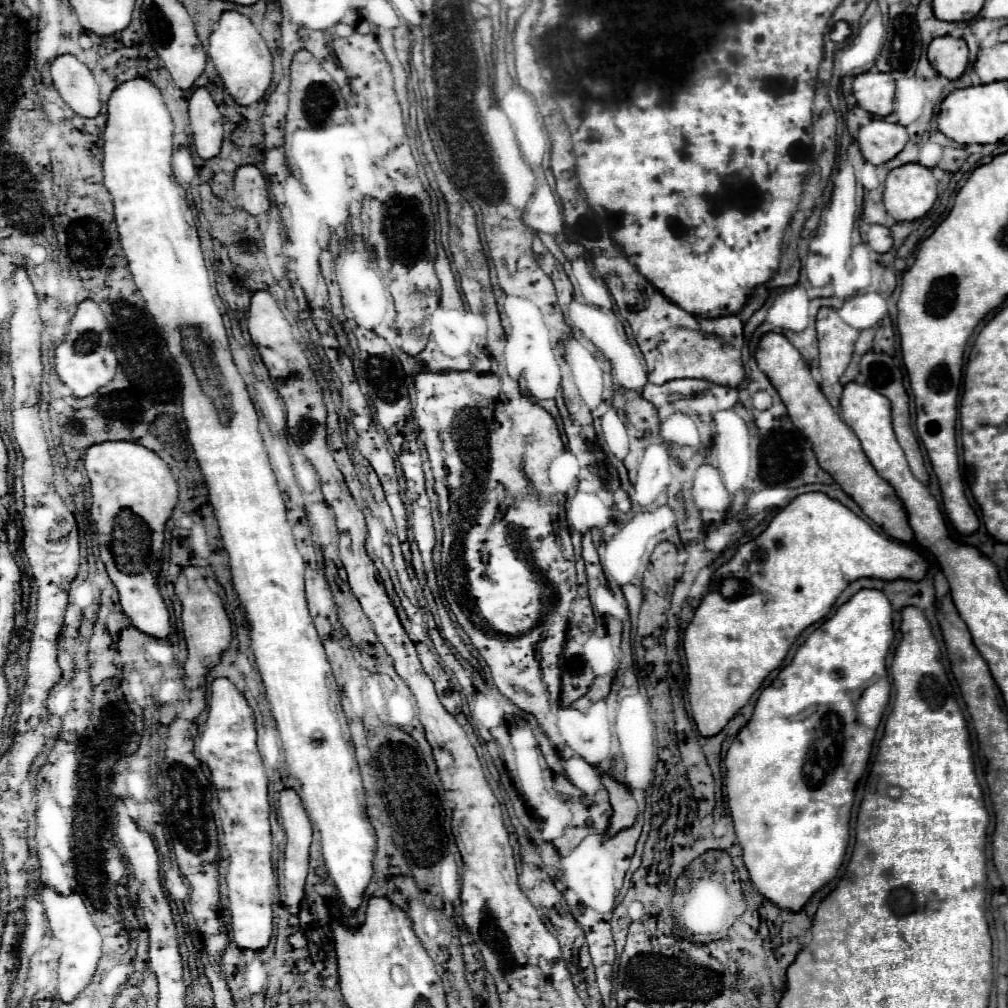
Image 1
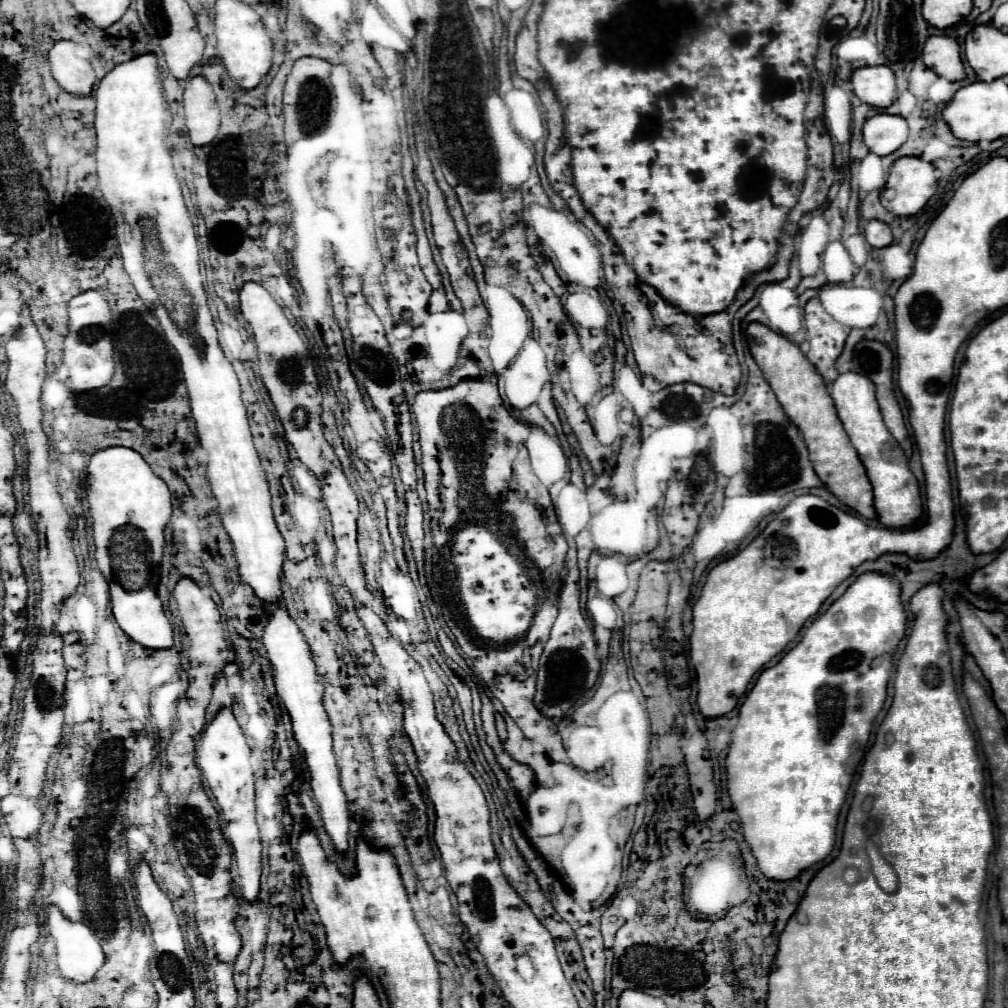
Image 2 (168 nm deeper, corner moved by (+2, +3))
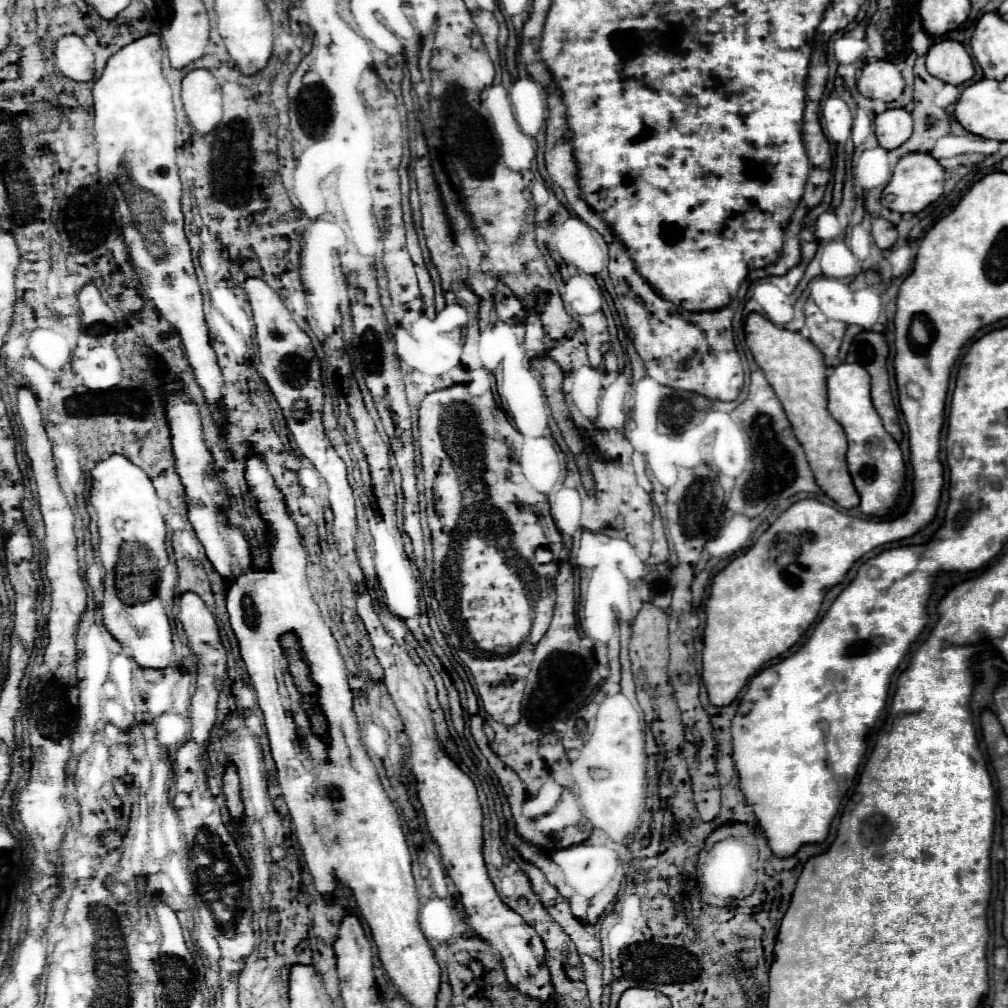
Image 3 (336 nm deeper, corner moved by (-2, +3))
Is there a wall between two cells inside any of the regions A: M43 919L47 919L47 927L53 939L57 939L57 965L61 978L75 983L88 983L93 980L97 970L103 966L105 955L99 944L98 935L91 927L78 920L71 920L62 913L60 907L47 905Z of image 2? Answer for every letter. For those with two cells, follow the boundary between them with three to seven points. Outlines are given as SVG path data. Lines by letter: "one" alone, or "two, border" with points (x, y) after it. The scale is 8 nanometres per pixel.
A: one

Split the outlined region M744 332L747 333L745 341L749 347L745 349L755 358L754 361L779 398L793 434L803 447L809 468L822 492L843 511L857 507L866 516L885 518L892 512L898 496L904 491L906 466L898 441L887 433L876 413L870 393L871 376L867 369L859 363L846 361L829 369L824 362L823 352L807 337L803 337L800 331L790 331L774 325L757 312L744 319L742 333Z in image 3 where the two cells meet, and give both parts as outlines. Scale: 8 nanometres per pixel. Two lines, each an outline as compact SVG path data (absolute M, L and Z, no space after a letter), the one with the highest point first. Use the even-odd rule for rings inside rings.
M757 312L744 319L742 333L747 333L747 352L755 358L763 375L767 378L775 395L779 398L795 438L803 447L809 468L822 492L836 503L839 509L848 511L859 505L859 494L855 490L846 462L848 443L841 424L827 410L828 366L823 352L800 331L790 331L774 325Z
M841 361L840 364L833 366L828 370L826 381L827 386L827 410L831 416L837 420L843 427L848 443L846 452L846 462L851 480L855 486L855 490L859 494L858 509L871 517L885 518L887 514L892 512L896 505L898 496L903 493L906 473L903 462L903 455L899 448L898 441L895 441L886 429L883 427L879 414L876 413L875 406L872 403L870 393L871 376L867 369L859 363L848 363Z

